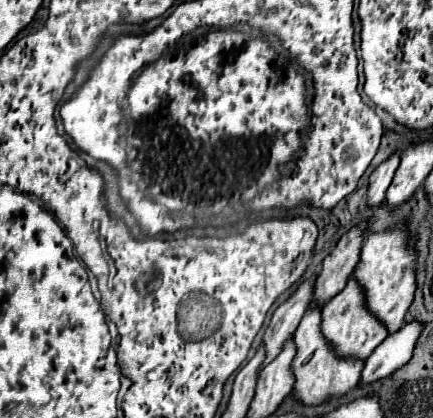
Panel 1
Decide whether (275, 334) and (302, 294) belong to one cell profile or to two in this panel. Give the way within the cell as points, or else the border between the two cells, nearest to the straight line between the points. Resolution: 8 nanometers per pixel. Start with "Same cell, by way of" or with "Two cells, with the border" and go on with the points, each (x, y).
Same cell, by way of (279, 333)

